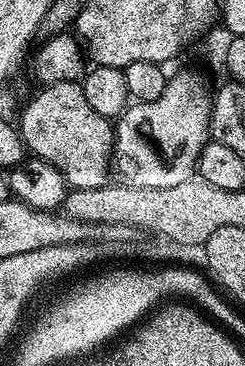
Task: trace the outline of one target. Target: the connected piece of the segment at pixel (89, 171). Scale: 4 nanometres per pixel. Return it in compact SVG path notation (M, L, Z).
M60 81L38 88L38 93L25 105L21 113L19 132L25 148L30 154L47 163L51 163L65 177L69 189L94 189L106 184L106 173L109 173L111 154L113 151L113 130L110 118L99 115L99 111L91 108L87 103L87 95L83 95L77 81Z

